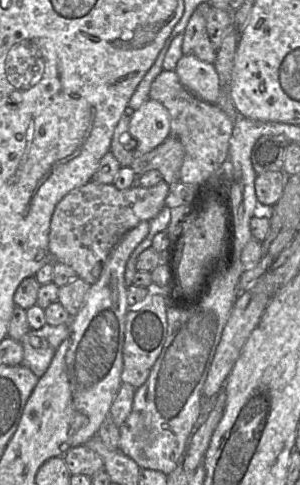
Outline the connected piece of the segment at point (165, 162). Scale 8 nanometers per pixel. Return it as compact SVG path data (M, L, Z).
M168 136L160 145L143 155L138 155L130 165L137 176L149 170L158 170L168 185L180 182L180 170L185 150L178 138Z

